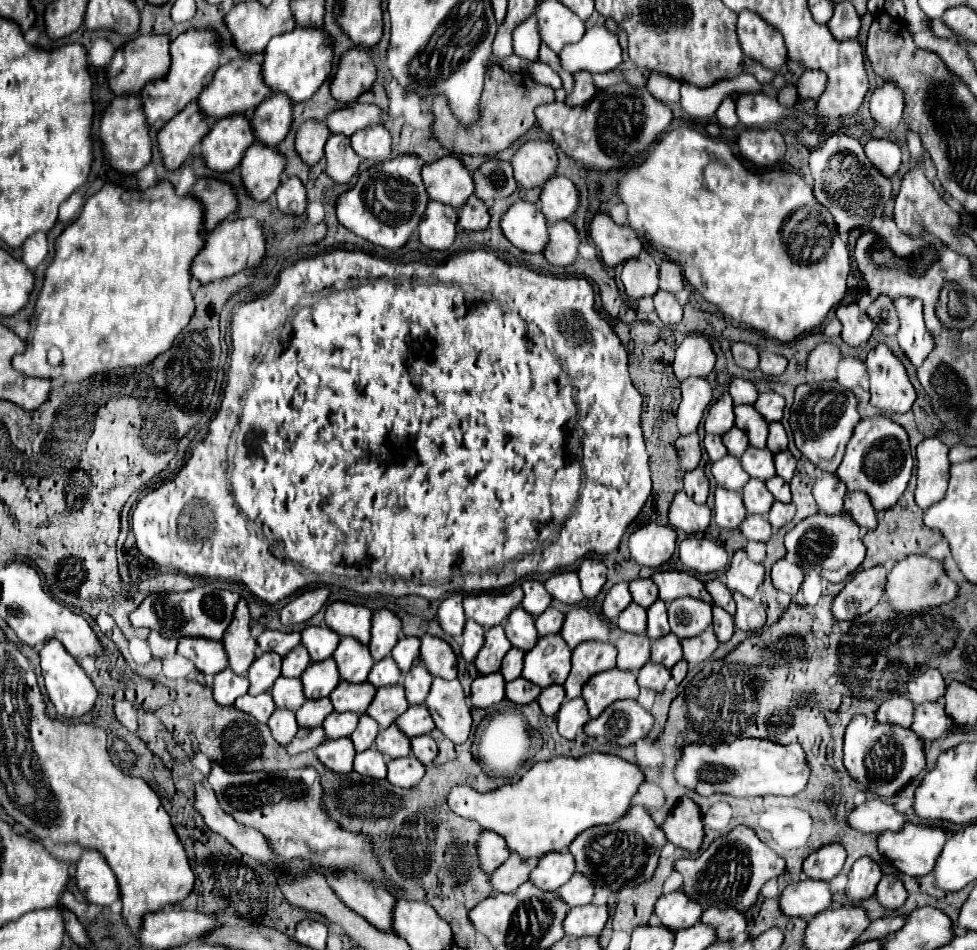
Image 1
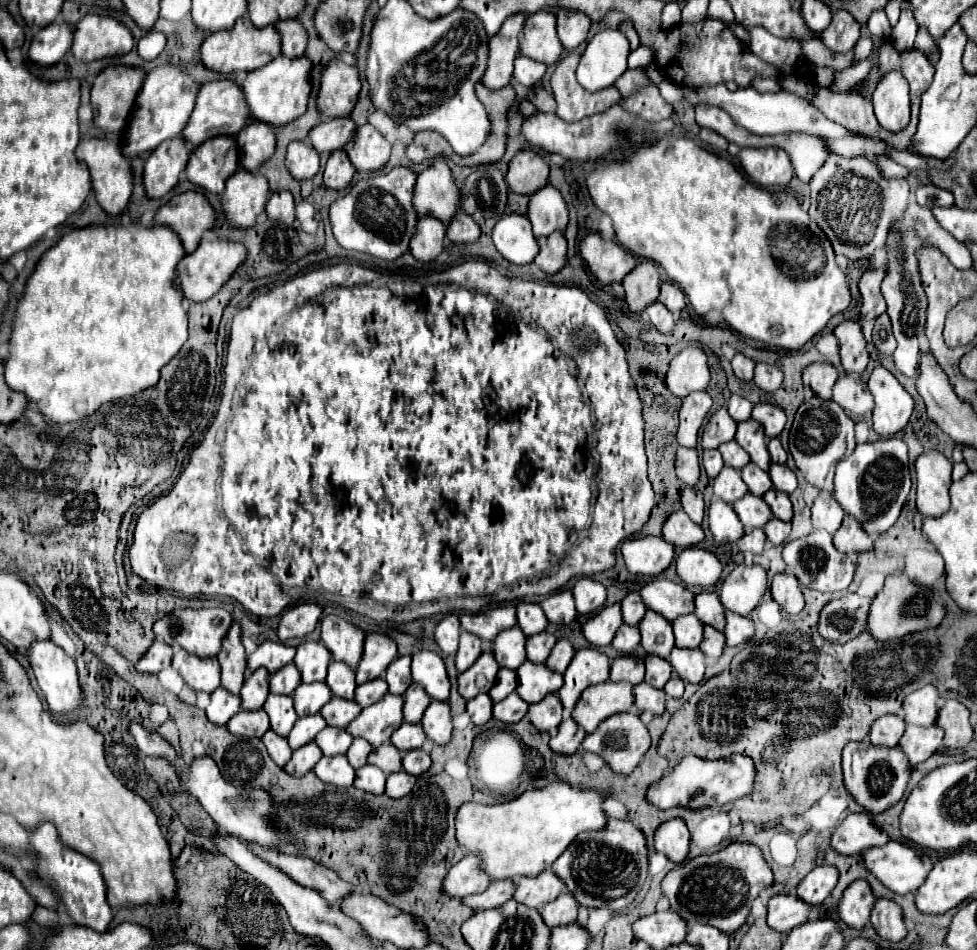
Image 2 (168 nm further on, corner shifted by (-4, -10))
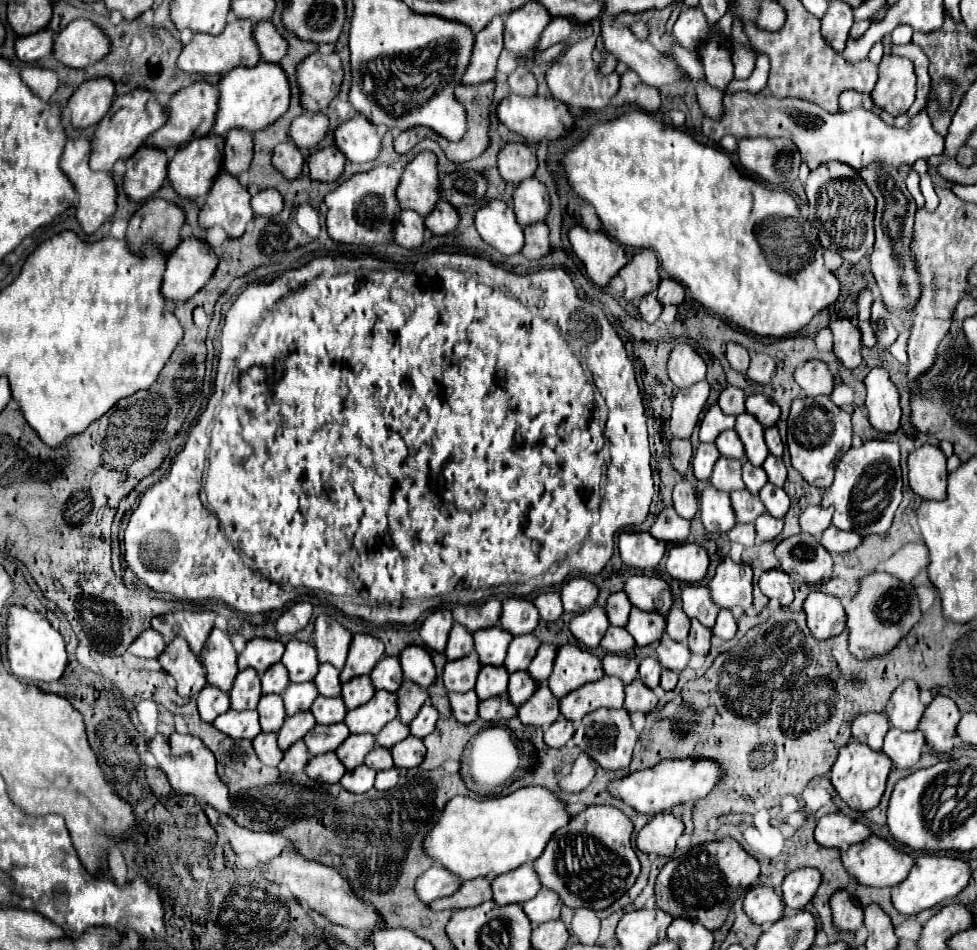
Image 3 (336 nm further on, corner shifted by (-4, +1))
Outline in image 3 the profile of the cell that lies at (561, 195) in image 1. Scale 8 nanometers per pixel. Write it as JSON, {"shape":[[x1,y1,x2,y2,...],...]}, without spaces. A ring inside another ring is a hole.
{"shape":[[535,177,521,181,521,185,517,185,513,193,511,207,517,213,517,221,521,221,521,225,533,225,537,221,545,221,551,207,545,183,541,183]]}

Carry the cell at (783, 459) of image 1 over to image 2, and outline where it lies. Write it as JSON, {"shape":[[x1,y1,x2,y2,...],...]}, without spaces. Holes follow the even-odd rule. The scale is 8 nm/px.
{"shape":[[771,464,769,478,773,482,773,488,775,490,781,490,785,494,791,494,797,488,795,472,789,466,785,466,785,464]]}

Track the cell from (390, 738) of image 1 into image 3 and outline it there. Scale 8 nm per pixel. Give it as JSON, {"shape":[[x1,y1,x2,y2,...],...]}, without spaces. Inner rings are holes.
{"shape":[[373,747,367,757,365,757,365,765,373,767,375,771,383,771,383,769,391,769,393,767,393,757,389,749,383,747]]}

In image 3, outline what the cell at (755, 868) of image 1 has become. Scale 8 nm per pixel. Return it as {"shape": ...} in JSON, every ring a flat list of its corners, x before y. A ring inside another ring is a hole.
{"shape":[[725,837,721,841,705,843,693,847,677,859,669,859,663,865,655,883,657,907,673,917,693,919,703,923,705,929,715,931,723,927,733,901,747,893,747,889,759,879,759,873,759,861,749,855,735,839]]}

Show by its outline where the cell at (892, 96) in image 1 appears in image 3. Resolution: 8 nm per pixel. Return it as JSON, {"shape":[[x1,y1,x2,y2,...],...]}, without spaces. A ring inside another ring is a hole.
{"shape":[[885,55,879,63,879,79,871,97,879,109,893,117,905,113,915,101,913,63,905,57]]}

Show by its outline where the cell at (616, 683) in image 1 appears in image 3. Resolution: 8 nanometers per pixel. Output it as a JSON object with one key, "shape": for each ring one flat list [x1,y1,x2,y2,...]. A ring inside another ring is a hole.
{"shape":[[605,675,599,681,587,683,581,689,575,689,573,693,565,695,561,699,561,715,579,721,587,713,597,711,601,707,605,709,619,709,625,701,625,685,617,677]]}

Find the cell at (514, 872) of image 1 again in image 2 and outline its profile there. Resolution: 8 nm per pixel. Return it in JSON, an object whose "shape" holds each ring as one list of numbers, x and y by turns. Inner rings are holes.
{"shape":[[493,880,485,892,465,896,465,898,461,898,461,902,465,906,473,908,475,912,489,910,489,908,497,908,497,906,505,904,513,896,513,890,515,890,513,880]]}

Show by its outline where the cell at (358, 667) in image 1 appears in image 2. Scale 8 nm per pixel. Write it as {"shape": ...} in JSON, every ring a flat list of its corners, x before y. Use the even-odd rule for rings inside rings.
{"shape":[[331,662,327,670,325,684,333,692,333,696,343,698,343,700,353,700,355,698,355,672,343,664,343,662]]}

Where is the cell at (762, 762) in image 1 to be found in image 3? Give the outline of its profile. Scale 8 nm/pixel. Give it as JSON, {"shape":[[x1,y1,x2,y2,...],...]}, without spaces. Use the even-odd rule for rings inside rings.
{"shape":[[687,757,687,759,665,759,657,763,655,767,641,769,635,773,629,773,627,777,609,783,609,793,613,797,623,799,627,805,637,809,639,813,645,815,655,815,661,811,669,811,679,803,687,801,699,801,707,797,723,779,725,779,725,769,707,759,707,757]]}

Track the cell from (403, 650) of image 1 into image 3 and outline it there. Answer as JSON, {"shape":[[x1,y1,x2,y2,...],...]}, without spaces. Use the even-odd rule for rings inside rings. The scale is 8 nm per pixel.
{"shape":[[383,657,379,661,379,665,371,671,369,677,371,677,375,689,397,691,403,681,403,669,399,663,399,657]]}

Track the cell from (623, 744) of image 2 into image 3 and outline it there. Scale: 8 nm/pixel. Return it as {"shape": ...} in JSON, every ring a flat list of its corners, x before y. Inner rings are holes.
{"shape":[[625,707,621,709,597,709,583,717,579,723,575,735,575,745,585,751,591,759,595,759,605,769,625,769,631,763,631,755,635,749,635,743,639,741,639,733,633,729,629,713]]}

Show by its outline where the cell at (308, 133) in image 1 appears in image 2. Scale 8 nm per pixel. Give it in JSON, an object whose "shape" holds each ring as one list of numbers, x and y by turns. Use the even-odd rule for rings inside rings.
{"shape":[[293,142,285,154,285,166,295,180,309,180,319,172,319,154,305,142]]}

